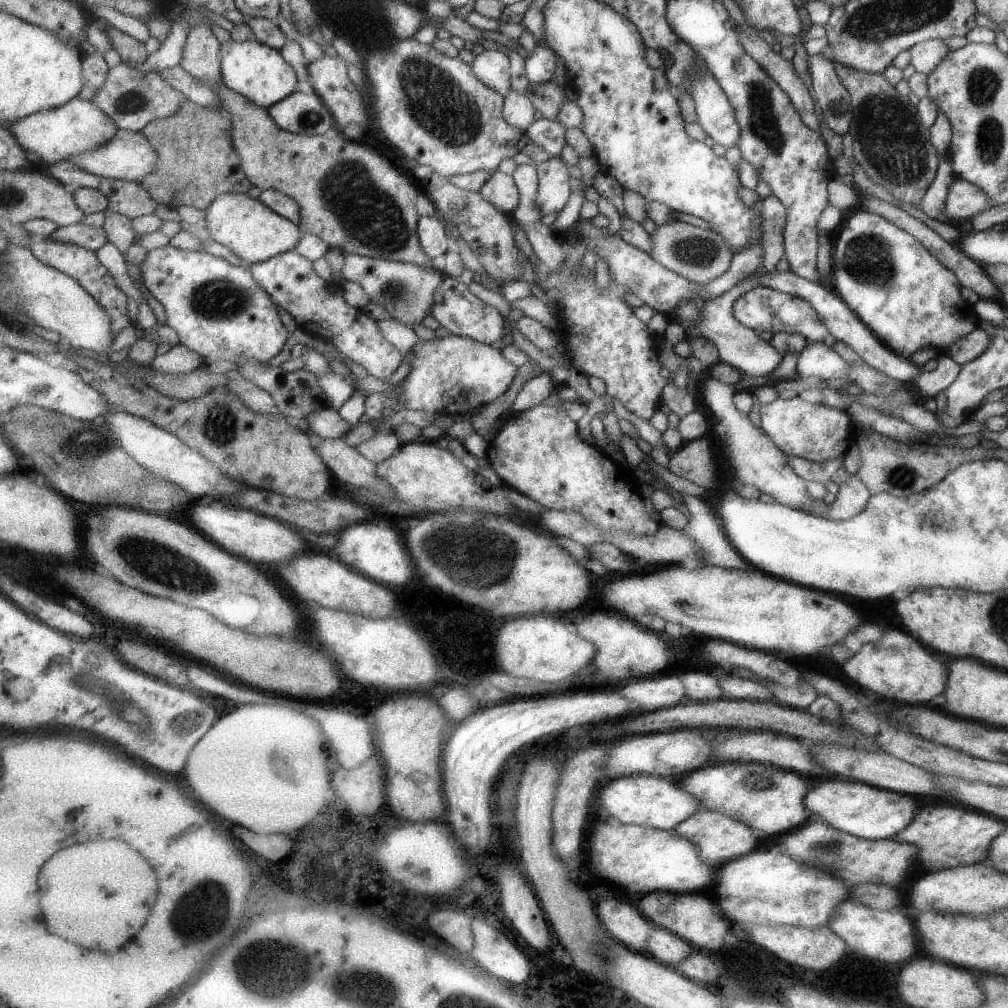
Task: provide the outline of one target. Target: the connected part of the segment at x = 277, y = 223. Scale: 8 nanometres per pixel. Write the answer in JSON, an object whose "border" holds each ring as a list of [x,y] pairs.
{"border":[[[247,193],[222,194],[207,212],[207,228],[213,238],[251,265],[296,250],[305,235],[297,223],[269,208],[261,199],[250,198]]]}

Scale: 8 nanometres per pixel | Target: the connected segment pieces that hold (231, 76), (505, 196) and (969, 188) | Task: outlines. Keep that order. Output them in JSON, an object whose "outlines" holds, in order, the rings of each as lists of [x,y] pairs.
{"outlines":[[[[232,38],[222,43],[222,82],[251,102],[265,108],[291,96],[299,84],[295,68],[285,62],[280,50],[256,39],[240,43]]],[[[495,172],[493,178],[481,188],[480,193],[510,217],[520,205],[520,190],[513,175]]],[[[955,178],[947,192],[944,213],[953,222],[964,222],[991,207],[992,202],[985,199],[983,191],[969,181]]]]}

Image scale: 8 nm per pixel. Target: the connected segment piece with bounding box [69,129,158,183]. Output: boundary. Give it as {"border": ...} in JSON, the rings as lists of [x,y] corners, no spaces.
{"border":[[[121,129],[118,135],[107,145],[77,155],[70,159],[82,169],[105,178],[123,179],[124,181],[141,182],[148,174],[155,173],[158,167],[158,152],[152,142],[143,134],[143,131],[130,131]]]}

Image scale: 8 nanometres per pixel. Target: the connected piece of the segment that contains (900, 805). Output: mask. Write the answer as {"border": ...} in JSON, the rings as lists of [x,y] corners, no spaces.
{"border":[[[829,776],[809,788],[803,797],[803,806],[811,818],[817,818],[837,830],[862,839],[891,839],[912,821],[918,807],[911,795],[883,790],[859,781]]]}

